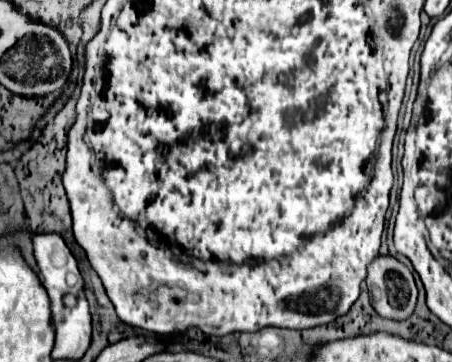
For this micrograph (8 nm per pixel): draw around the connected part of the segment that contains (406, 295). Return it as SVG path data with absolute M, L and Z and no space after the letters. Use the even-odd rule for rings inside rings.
M377 256L367 270L365 282L375 312L387 320L407 320L417 304L417 286L409 268L391 256Z

